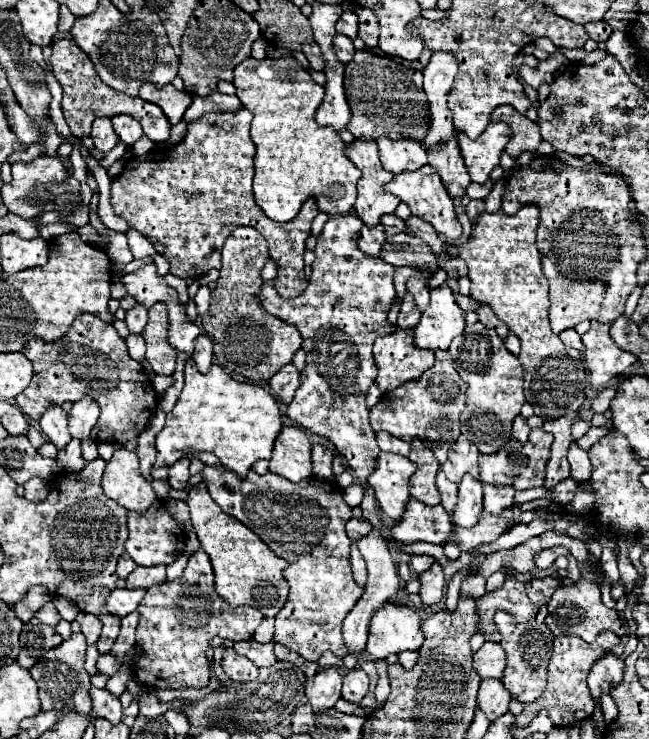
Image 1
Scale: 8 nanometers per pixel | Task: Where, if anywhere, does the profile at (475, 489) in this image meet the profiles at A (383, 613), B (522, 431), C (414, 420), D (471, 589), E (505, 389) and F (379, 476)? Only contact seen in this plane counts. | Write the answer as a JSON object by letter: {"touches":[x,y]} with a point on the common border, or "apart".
{"A":"apart","B":"apart","C":"apart","D":"apart","E":"apart","F":"apart"}

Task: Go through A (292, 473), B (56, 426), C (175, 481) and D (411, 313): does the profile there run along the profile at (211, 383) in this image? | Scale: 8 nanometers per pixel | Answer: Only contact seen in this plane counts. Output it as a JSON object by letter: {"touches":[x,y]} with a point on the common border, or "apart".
{"A":{"touches":[274,443]},"B":"apart","C":{"touches":[178,460]},"D":"apart"}

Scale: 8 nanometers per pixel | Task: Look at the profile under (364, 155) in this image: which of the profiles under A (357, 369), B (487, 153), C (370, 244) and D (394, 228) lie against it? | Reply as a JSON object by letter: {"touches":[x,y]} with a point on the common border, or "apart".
{"A":{"touches":[361,219]},"B":"apart","C":{"touches":[372,227]},"D":{"touches":[385,215]}}

